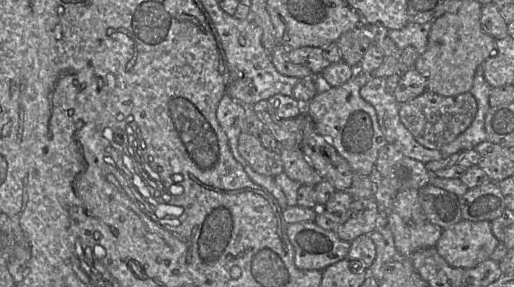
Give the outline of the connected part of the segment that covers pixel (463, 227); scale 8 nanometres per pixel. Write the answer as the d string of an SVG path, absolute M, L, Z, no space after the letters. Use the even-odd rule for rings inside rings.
M462 219L444 229L434 247L450 266L468 269L490 259L498 244L489 221L472 222Z

